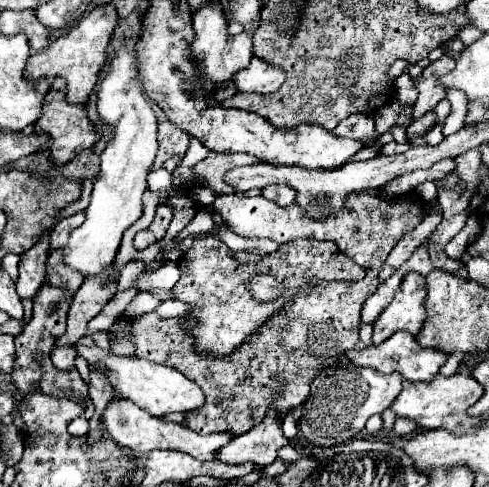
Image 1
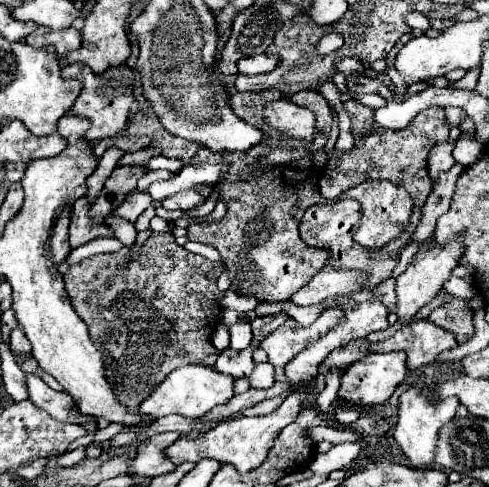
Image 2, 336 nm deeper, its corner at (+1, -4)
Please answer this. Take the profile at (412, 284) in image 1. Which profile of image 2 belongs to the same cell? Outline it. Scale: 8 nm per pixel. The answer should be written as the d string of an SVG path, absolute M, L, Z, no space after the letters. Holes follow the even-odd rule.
M434 242L434 248L424 250L420 248L414 256L414 262L396 278L396 294L398 294L398 302L396 302L396 316L402 324L408 324L414 320L416 312L426 306L442 288L442 284L450 278L452 270L458 266L458 258L460 258L460 242L450 242L448 246L438 246Z

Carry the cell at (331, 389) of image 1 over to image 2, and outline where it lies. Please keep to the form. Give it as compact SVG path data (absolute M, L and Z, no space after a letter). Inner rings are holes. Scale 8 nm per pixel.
M400 352L392 354L368 354L366 358L346 366L340 374L340 390L338 398L342 402L348 402L352 406L378 406L386 404L394 390L404 382L406 378L406 358Z

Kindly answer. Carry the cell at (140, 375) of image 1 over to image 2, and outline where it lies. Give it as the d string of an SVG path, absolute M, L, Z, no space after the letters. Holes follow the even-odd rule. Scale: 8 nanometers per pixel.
M182 366L168 374L160 386L146 398L144 404L140 404L140 414L150 414L154 418L162 418L168 414L182 414L188 418L202 418L208 414L214 406L226 404L234 392L232 392L234 378L216 372L214 368L208 366Z

